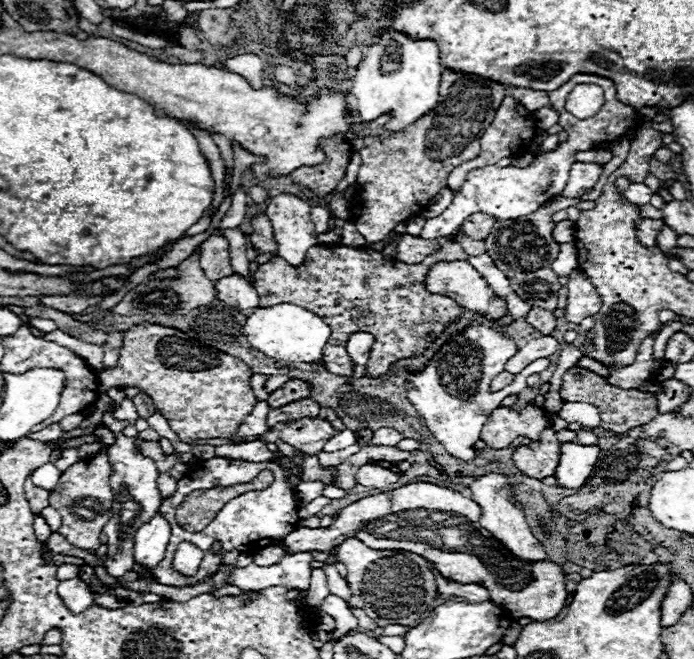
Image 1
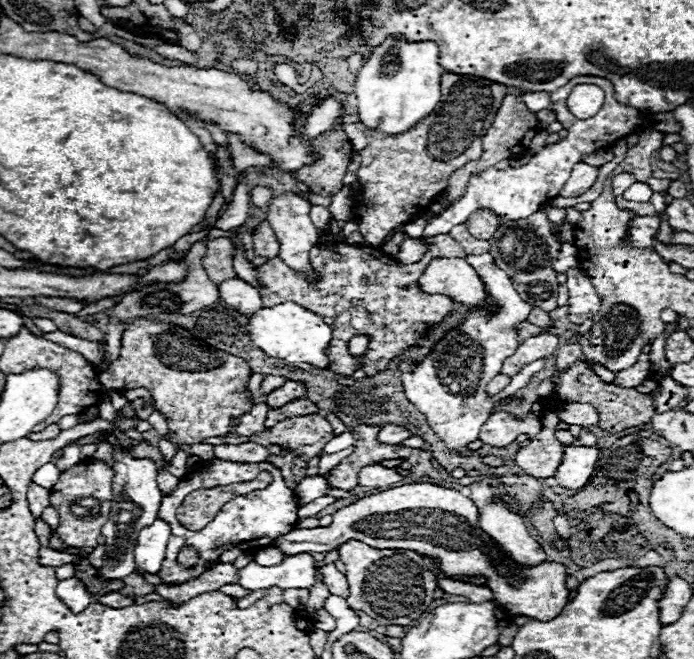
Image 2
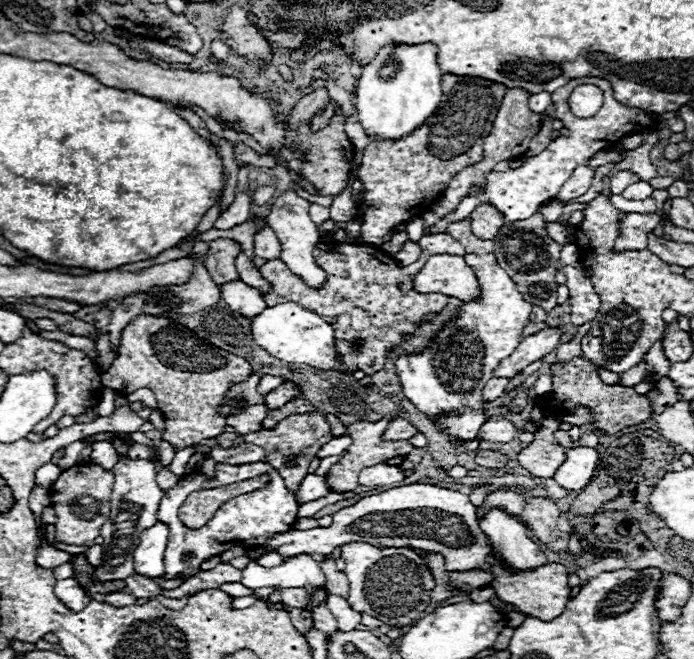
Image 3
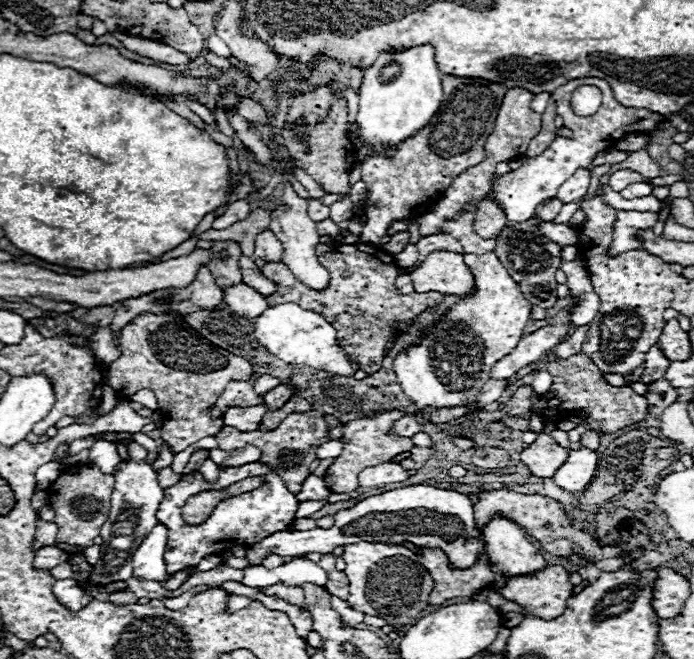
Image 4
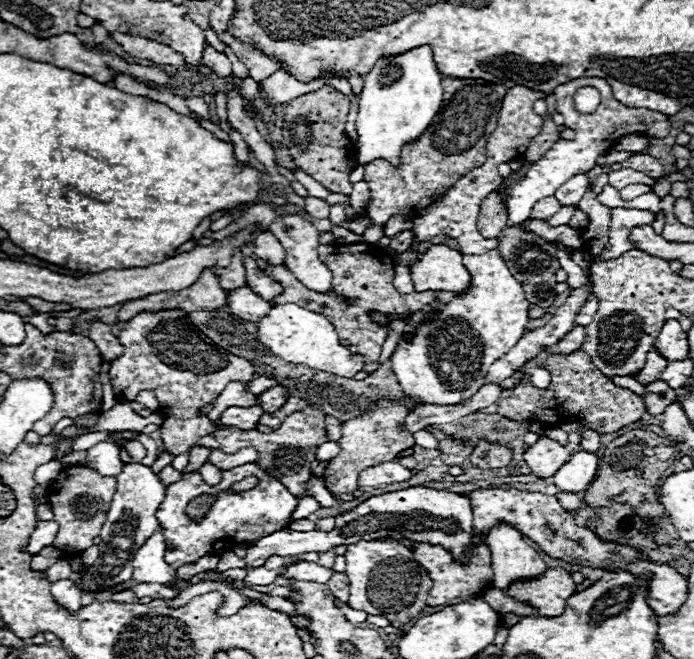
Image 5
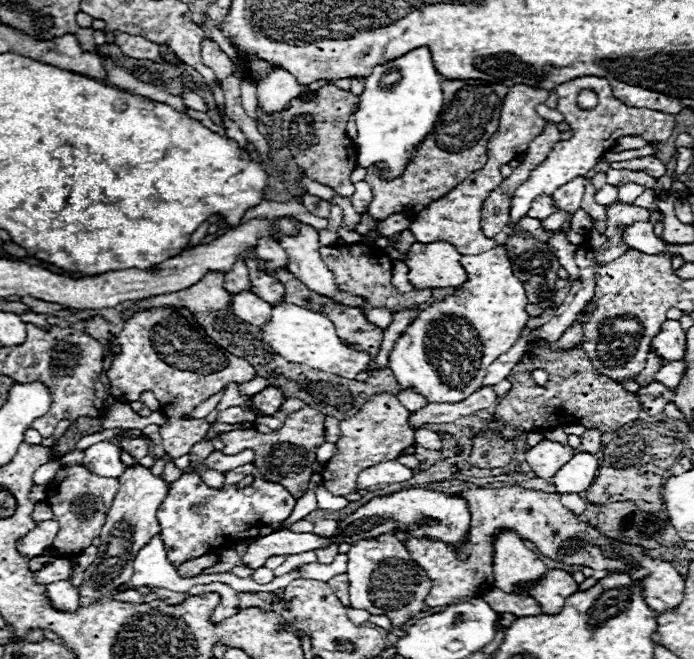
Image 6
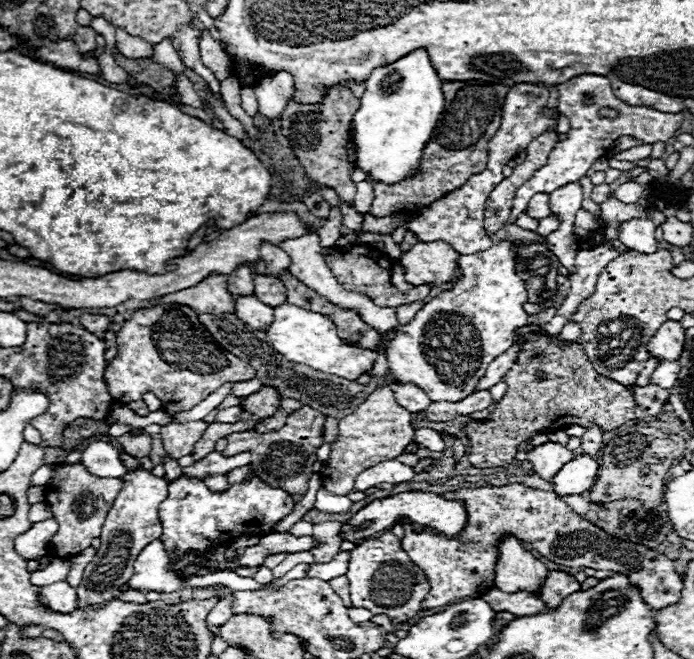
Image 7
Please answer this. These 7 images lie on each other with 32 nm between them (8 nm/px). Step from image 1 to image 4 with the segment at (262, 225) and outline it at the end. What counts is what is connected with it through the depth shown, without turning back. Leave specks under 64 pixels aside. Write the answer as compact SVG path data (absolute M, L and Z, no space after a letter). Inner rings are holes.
M264 230L256 236L256 252L254 252L258 258L264 258L266 262L282 262L282 254L284 254L284 248L282 244L278 242L278 238L274 236L274 232L270 230Z

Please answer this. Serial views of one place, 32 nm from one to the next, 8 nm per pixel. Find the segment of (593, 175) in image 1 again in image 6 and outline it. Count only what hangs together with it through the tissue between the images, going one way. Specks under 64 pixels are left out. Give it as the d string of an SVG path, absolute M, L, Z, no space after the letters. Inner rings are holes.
M582 176L576 178L576 180L570 180L568 184L564 184L562 188L558 188L552 194L552 200L558 206L558 210L566 210L568 212L568 220L562 224L562 230L570 228L570 220L572 220L574 212L580 208L582 196L584 196L584 178Z

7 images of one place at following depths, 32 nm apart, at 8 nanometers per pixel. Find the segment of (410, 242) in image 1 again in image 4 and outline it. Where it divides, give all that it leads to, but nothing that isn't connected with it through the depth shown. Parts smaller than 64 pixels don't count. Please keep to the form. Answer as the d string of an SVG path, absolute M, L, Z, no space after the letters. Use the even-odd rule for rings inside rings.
M408 244L400 254L394 256L398 266L412 266L418 260L418 248L414 244Z

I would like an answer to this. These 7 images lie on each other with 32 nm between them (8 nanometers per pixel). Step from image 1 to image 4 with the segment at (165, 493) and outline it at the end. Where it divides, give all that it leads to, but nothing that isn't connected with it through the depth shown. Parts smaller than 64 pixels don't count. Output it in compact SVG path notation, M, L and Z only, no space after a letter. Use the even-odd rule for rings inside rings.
M166 466L166 468L162 468L158 472L158 480L160 480L162 488L168 488L168 486L172 486L172 484L176 484L180 480L180 474L176 474L170 466Z

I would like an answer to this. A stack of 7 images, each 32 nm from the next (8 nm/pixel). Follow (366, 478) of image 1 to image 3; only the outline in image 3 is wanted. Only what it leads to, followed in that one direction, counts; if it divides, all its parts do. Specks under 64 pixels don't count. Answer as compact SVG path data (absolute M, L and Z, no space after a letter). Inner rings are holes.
M376 464L376 466L368 466L360 472L360 486L382 488L382 486L390 486L394 482L402 482L404 478L406 478L406 474L400 466Z

